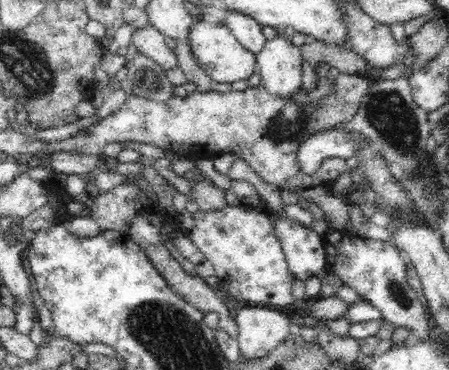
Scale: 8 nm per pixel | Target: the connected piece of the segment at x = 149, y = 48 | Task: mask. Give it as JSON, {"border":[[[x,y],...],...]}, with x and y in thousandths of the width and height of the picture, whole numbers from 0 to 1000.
{"border":[[[339,70],[303,78],[292,97],[298,130],[341,162],[352,178],[376,189],[392,184],[394,149],[370,122],[365,95]]]}

